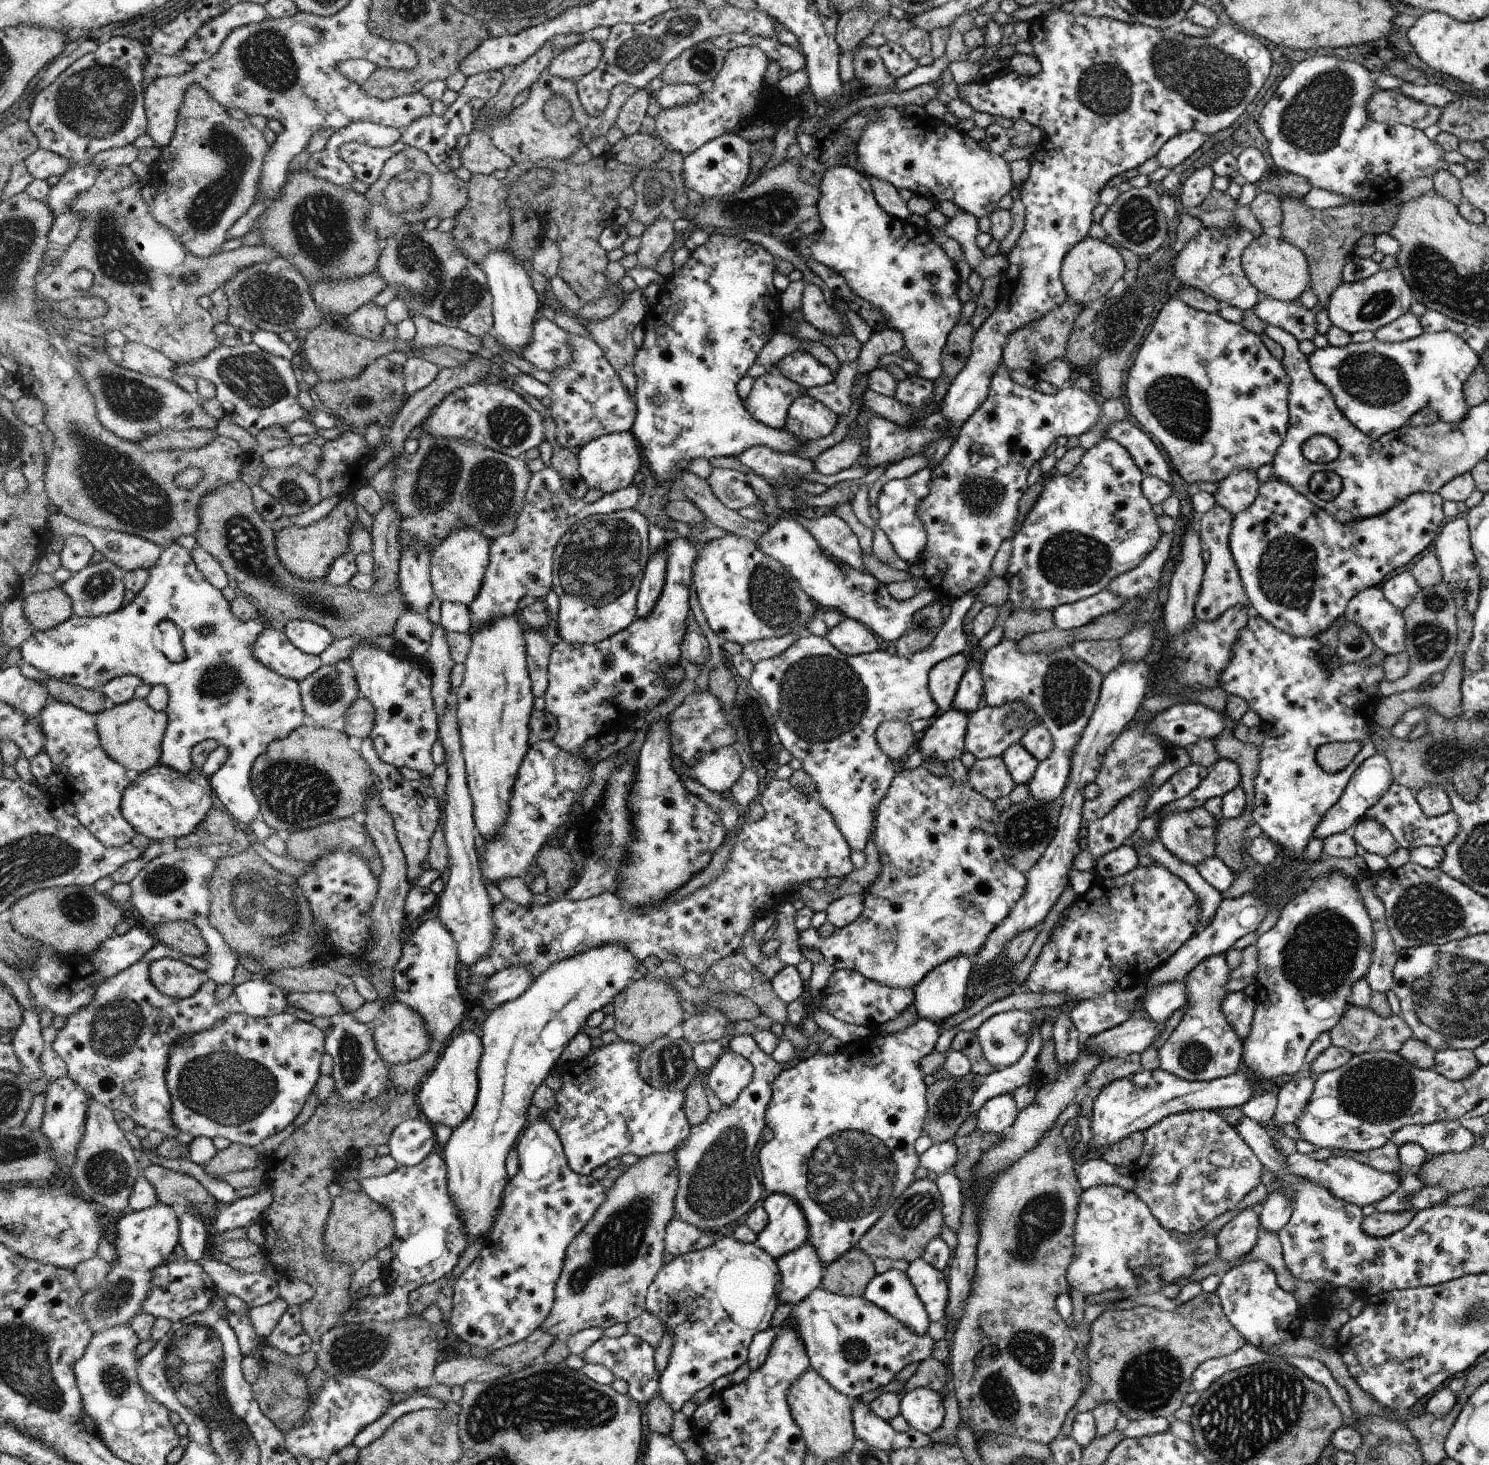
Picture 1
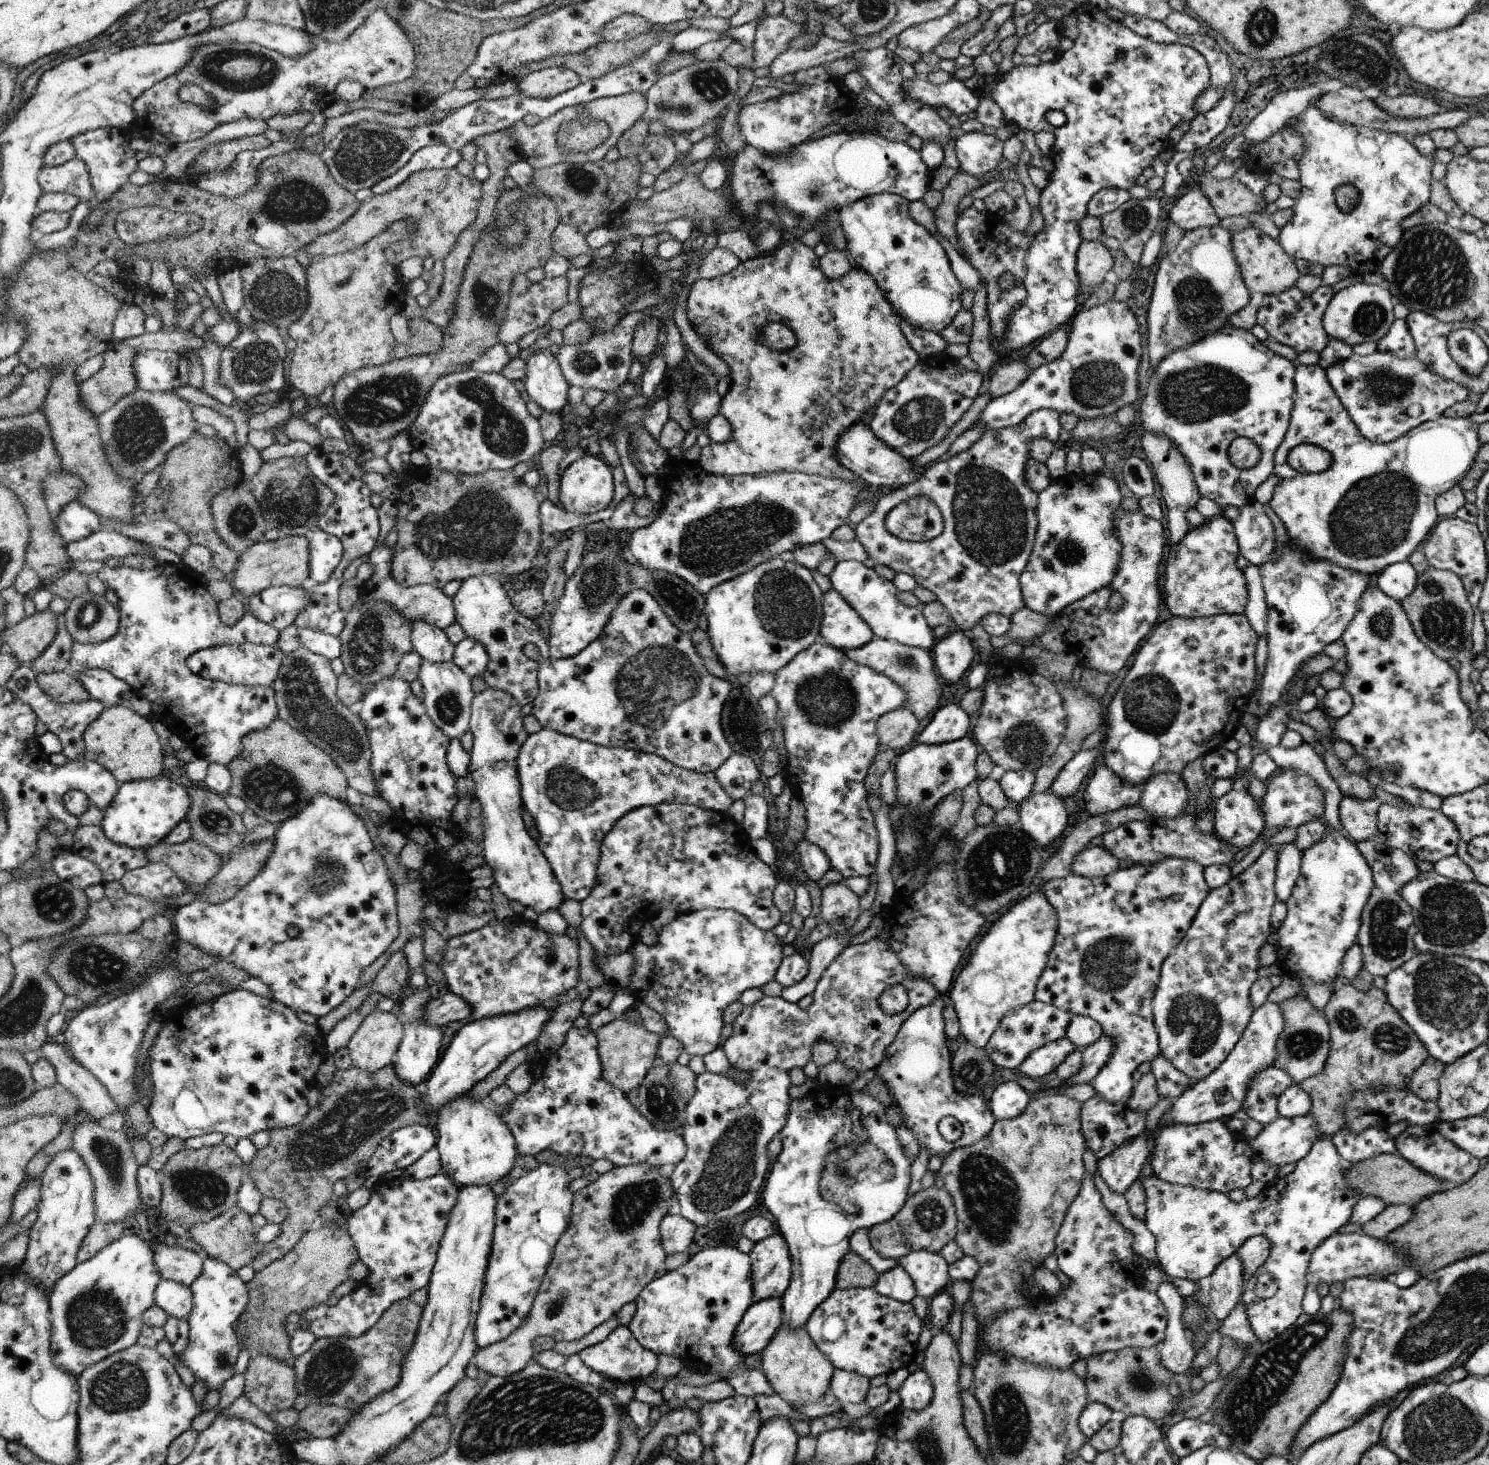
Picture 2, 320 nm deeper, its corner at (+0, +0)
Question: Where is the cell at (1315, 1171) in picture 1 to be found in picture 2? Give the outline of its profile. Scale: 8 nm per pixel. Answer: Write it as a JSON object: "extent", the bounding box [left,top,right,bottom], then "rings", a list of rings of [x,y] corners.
{"extent":[1142,1137,1359,1343],"rings":[[[1325,1137],[1319,1138],[1308,1155],[1296,1162],[1294,1172],[1283,1178],[1276,1177],[1271,1184],[1264,1186],[1256,1198],[1247,1198],[1240,1203],[1233,1202],[1228,1195],[1217,1191],[1171,1184],[1153,1175],[1144,1178],[1142,1186],[1146,1193],[1147,1205],[1143,1222],[1156,1238],[1156,1254],[1161,1268],[1172,1278],[1207,1281],[1216,1266],[1228,1256],[1235,1254],[1248,1238],[1260,1234],[1268,1236],[1271,1247],[1269,1259],[1254,1272],[1250,1280],[1245,1281],[1239,1301],[1244,1304],[1248,1323],[1259,1343],[1270,1342],[1281,1336],[1303,1314],[1305,1275],[1312,1250],[1350,1222],[1354,1206],[1359,1201],[1356,1200],[1356,1190],[1346,1180],[1345,1163],[1334,1144]]]}

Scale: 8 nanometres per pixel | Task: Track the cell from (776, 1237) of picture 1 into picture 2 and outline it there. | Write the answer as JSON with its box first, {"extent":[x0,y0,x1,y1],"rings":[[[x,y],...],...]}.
{"extent":[751,1234,794,1303],"rings":[[[772,1234],[754,1244],[751,1266],[754,1270],[755,1303],[768,1298],[782,1298],[794,1275],[792,1257],[782,1234]]]}

